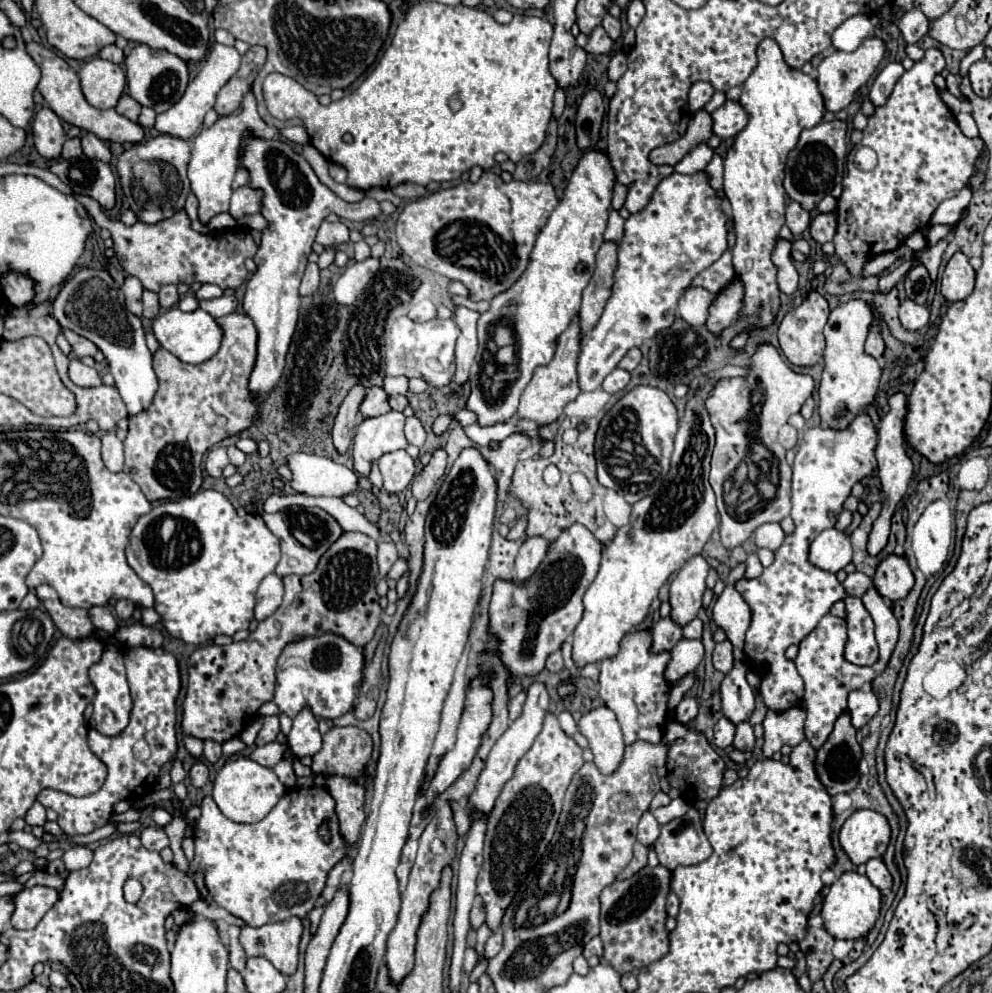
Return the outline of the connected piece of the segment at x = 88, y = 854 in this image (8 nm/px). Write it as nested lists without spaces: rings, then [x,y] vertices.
[[[74,845],[70,847],[64,857],[62,857],[64,865],[68,871],[74,871],[74,869],[84,869],[90,865],[92,861],[92,851],[88,847],[82,847],[82,845]]]

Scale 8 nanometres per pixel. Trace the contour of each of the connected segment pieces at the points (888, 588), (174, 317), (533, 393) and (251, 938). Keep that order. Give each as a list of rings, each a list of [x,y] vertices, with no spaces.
[[[900,555],[884,557],[874,573],[874,587],[878,593],[890,601],[902,599],[914,585],[914,575],[908,567],[908,561]]]
[[[172,307],[154,319],[152,331],[154,331],[154,337],[158,339],[160,347],[164,347],[172,355],[176,355],[180,361],[192,363],[192,365],[202,363],[208,357],[212,357],[216,353],[216,349],[220,347],[220,337],[222,337],[222,329],[216,325],[214,317],[204,313],[202,309],[196,309],[194,313],[184,313],[178,307]]]
[[[576,317],[572,325],[558,337],[554,359],[548,365],[536,369],[532,381],[524,389],[520,397],[520,407],[518,407],[520,419],[528,419],[528,421],[534,421],[538,427],[544,427],[544,425],[554,423],[562,415],[566,403],[574,401],[576,395],[580,393],[580,387],[576,385],[578,355],[580,355],[580,327],[578,327],[578,317]]]
[[[290,917],[262,927],[242,927],[240,945],[246,957],[268,959],[282,975],[292,975],[298,965],[298,945],[302,937],[302,919]]]

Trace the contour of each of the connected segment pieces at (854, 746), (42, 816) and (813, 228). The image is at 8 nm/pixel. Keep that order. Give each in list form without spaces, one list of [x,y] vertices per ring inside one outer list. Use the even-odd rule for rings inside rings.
[[[842,713],[828,741],[816,751],[814,769],[822,785],[830,795],[850,793],[860,779],[858,761],[862,757],[862,749],[856,741],[856,729],[850,723],[848,713]]]
[[[36,801],[28,810],[25,821],[28,825],[44,825],[46,823],[46,809]]]
[[[834,213],[816,215],[810,221],[810,235],[812,235],[814,241],[818,241],[818,243],[832,241],[834,233],[836,233],[836,215]]]

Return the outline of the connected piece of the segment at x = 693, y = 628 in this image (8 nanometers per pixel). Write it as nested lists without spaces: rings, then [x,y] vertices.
[[[700,619],[690,621],[690,623],[682,629],[682,635],[684,635],[686,639],[698,639],[698,637],[702,635],[702,621],[700,621]]]

